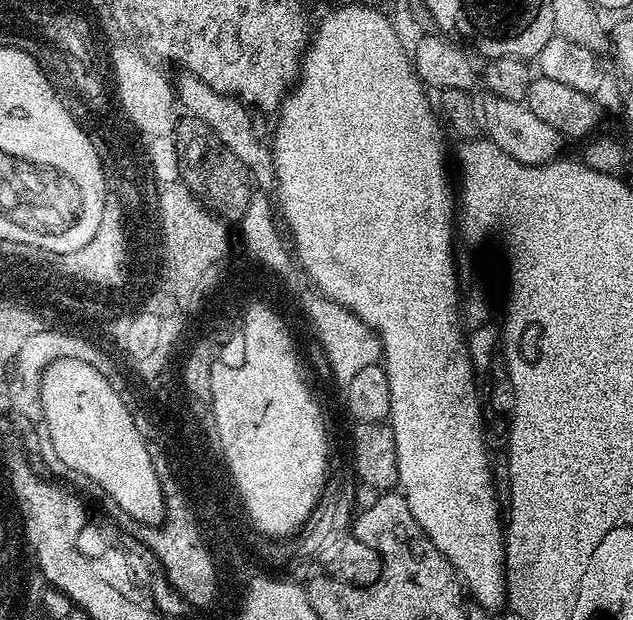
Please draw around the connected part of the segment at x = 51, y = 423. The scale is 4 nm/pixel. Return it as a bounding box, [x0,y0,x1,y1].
[42,359,165,526]

